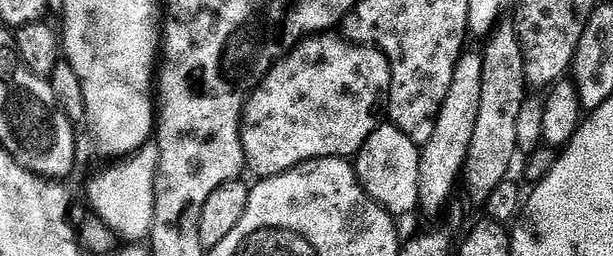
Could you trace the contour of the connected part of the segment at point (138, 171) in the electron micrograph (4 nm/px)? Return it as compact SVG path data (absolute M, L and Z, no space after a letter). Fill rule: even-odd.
M146 148L129 162L118 170L98 175L88 186L88 202L96 209L93 211L121 235L129 234L132 240L147 239L152 233L152 217L156 214L160 151Z

